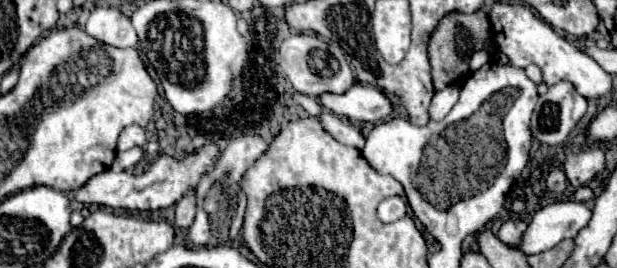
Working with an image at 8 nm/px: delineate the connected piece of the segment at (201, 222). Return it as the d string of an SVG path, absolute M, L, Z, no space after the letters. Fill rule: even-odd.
M198 206L196 218L192 222L192 226L188 228L188 238L196 244L196 246L208 246L208 244L218 244L218 240L214 238L214 234L210 232L210 222L208 222L208 214L202 210L202 206Z

